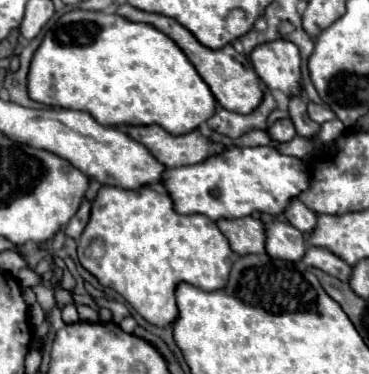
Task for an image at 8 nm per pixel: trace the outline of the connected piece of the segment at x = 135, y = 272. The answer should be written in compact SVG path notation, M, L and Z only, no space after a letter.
M102 187L92 203L92 215L90 215L90 221L82 233L82 237L78 239L78 259L80 259L80 265L90 271L102 285L106 287L112 287L114 291L118 291L148 323L156 325L156 327L168 327L172 325L176 319L178 319L178 307L174 303L174 291L180 283L190 283L202 291L218 291L222 289L226 283L228 283L228 275L230 275L230 269L232 265L236 263L238 255L230 249L228 245L228 239L222 235L222 231L214 225L212 219L206 219L206 215L184 215L184 225L182 225L182 217L172 209L172 201L166 193L158 193L150 187L140 187L140 189L134 189L134 191L126 191L126 189L120 189L120 187Z

